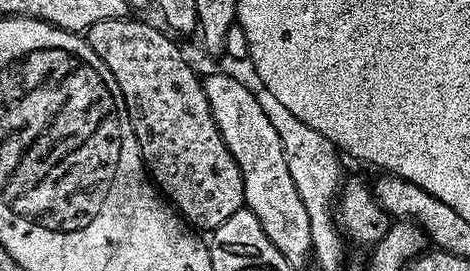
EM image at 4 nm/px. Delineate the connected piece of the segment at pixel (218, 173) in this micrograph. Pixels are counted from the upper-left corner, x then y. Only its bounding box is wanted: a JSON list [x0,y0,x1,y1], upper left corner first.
[84,16,245,231]

